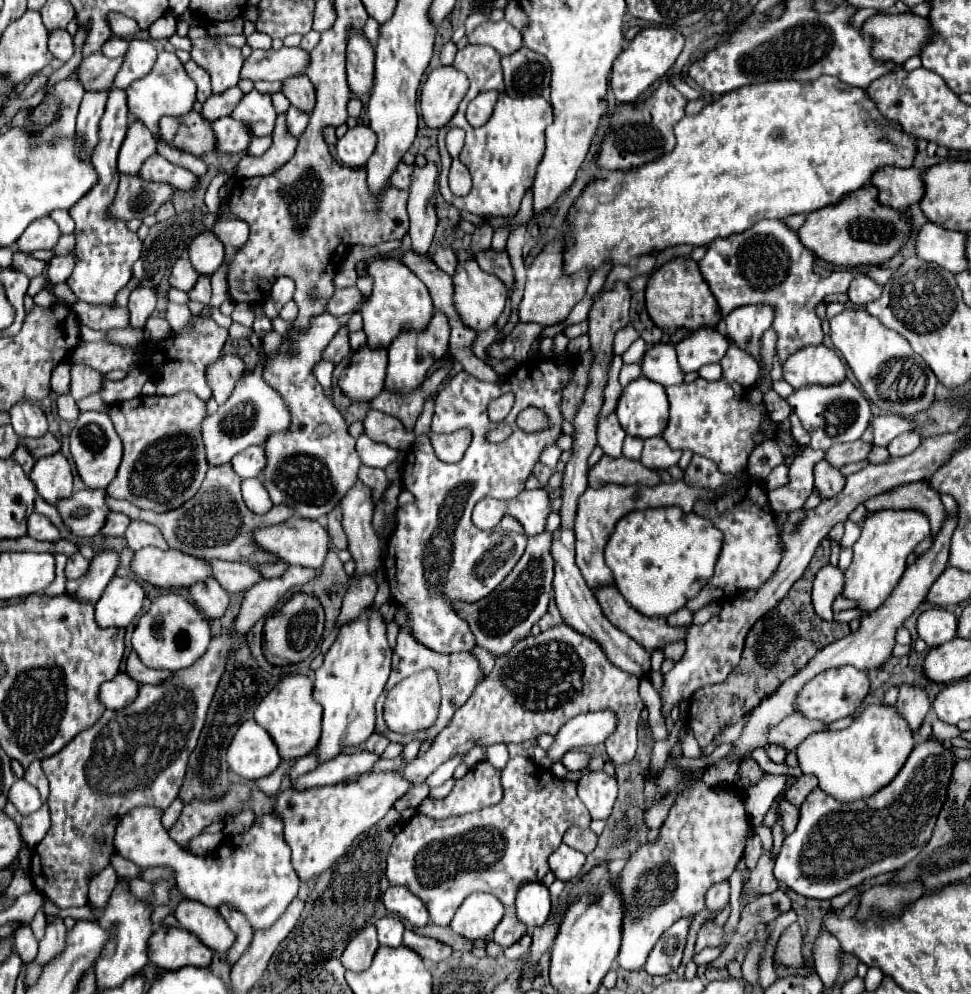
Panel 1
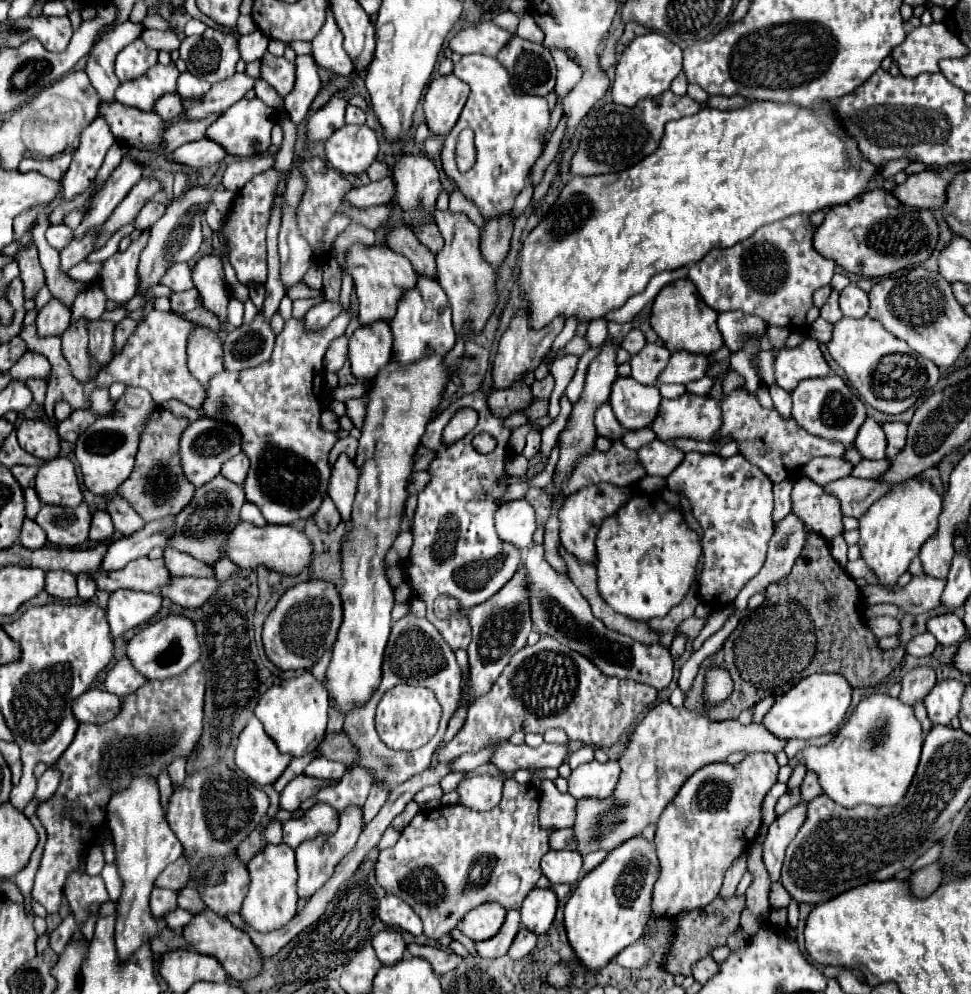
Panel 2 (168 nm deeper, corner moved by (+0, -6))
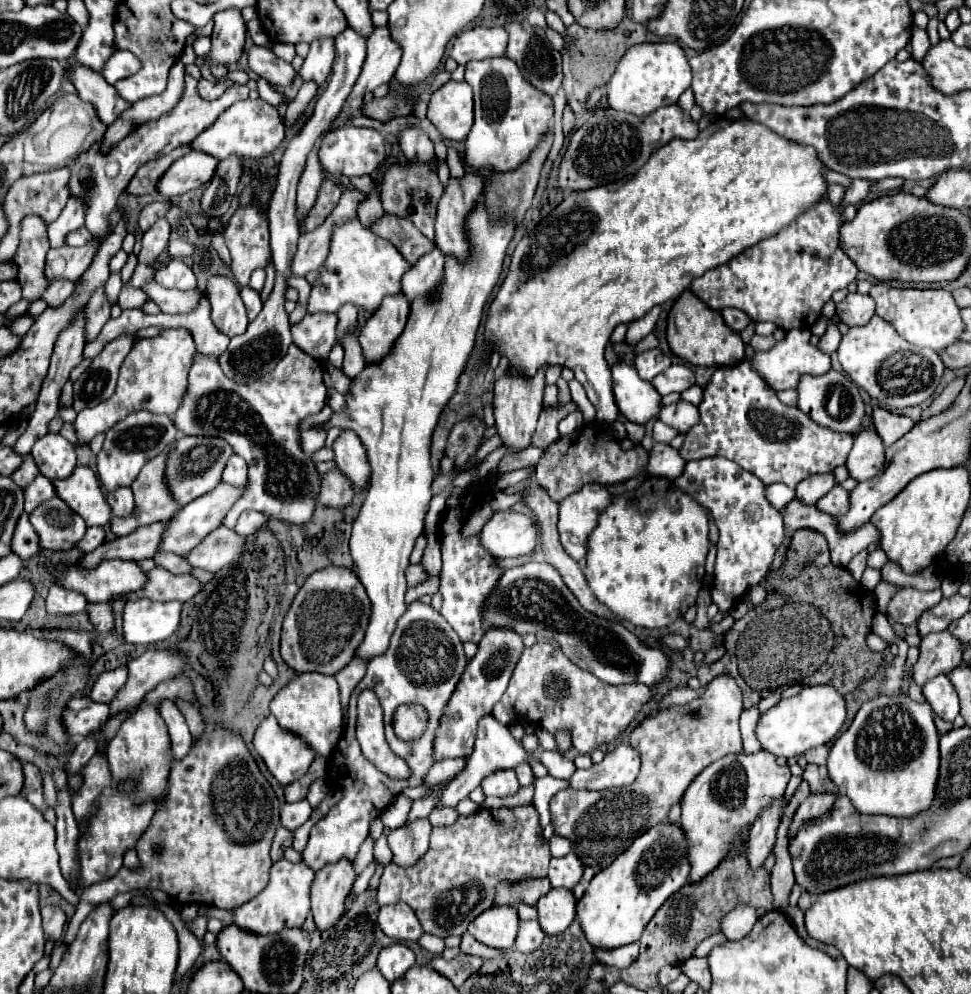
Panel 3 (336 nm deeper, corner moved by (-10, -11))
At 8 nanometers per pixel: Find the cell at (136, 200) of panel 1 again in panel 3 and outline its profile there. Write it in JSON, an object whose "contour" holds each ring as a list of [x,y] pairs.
{"contour":[[[56,280],[56,282],[52,282],[52,284],[46,288],[46,294],[42,294],[42,300],[44,300],[50,308],[56,308],[56,306],[60,306],[72,292],[74,292],[74,284],[72,284],[72,282],[68,282],[68,280]]]}

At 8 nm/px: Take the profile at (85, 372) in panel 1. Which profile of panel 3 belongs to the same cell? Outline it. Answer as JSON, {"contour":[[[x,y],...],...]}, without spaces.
{"contour":[[[104,286],[94,290],[94,296],[90,296],[90,302],[86,306],[86,340],[92,340],[100,334],[102,326],[110,320],[110,308],[112,302],[108,300]]]}

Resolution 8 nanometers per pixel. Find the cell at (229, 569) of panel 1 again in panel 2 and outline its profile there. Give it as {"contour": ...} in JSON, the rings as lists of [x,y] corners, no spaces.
{"contour":[[[166,547],[166,551],[164,551],[164,561],[166,561],[172,575],[180,575],[180,577],[216,577],[214,569],[208,563],[198,561],[198,559],[190,557],[182,551],[170,549],[170,547]]]}

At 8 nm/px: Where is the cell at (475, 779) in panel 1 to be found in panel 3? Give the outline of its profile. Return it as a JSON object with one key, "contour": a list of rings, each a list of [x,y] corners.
{"contour":[[[498,770],[498,774],[490,774],[490,778],[482,780],[482,790],[486,796],[512,796],[518,792],[520,782],[514,770]]]}

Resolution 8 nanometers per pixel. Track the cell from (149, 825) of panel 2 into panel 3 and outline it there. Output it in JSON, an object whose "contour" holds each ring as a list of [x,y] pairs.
{"contour":[[[142,702],[122,724],[116,736],[110,740],[106,750],[110,770],[114,780],[134,780],[136,778],[136,798],[162,798],[168,790],[168,774],[170,774],[170,736],[164,720],[154,704]]]}

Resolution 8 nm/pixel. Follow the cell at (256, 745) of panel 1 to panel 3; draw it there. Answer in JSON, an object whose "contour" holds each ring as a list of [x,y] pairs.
{"contour":[[[268,716],[258,726],[254,748],[282,786],[302,778],[316,758],[314,750],[310,750],[310,746],[306,746],[296,734],[284,732],[274,716]]]}

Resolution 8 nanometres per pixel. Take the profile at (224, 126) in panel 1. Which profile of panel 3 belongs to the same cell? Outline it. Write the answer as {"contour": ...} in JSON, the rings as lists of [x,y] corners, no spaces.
{"contour":[[[188,152],[186,156],[178,158],[158,180],[158,194],[164,198],[180,196],[188,190],[200,188],[202,184],[210,182],[218,160],[206,154]]]}

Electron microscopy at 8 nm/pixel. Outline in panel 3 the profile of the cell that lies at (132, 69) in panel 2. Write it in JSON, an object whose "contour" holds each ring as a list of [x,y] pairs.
{"contour":[[[114,50],[114,54],[106,60],[106,66],[102,68],[102,76],[106,82],[116,84],[122,78],[128,78],[130,74],[140,70],[138,58],[128,50]]]}

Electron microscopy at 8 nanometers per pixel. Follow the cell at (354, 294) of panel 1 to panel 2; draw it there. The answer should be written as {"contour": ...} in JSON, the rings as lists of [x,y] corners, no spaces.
{"contour":[[[322,301],[304,315],[306,327],[308,329],[320,329],[320,327],[328,325],[334,317],[338,317],[340,311],[342,311],[342,305],[338,301]]]}

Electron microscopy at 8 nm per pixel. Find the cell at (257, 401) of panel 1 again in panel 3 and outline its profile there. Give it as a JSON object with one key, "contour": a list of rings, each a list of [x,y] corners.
{"contour":[[[180,436],[166,458],[166,486],[170,486],[170,494],[174,494],[178,506],[186,506],[194,498],[214,490],[214,486],[222,478],[222,470],[230,456],[232,448],[222,438]]]}

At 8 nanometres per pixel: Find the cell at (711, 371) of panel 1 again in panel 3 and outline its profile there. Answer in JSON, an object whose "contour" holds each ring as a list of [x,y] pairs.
{"contour":[[[692,386],[690,390],[684,390],[680,394],[680,398],[686,400],[686,402],[690,402],[690,404],[694,404],[694,406],[698,406],[700,400],[702,400],[702,388],[700,386]]]}

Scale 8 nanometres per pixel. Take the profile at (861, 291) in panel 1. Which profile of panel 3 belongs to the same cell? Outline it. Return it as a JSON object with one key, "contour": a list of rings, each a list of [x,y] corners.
{"contour":[[[854,292],[836,304],[836,314],[848,326],[864,326],[874,316],[874,308],[876,304],[868,294]]]}

